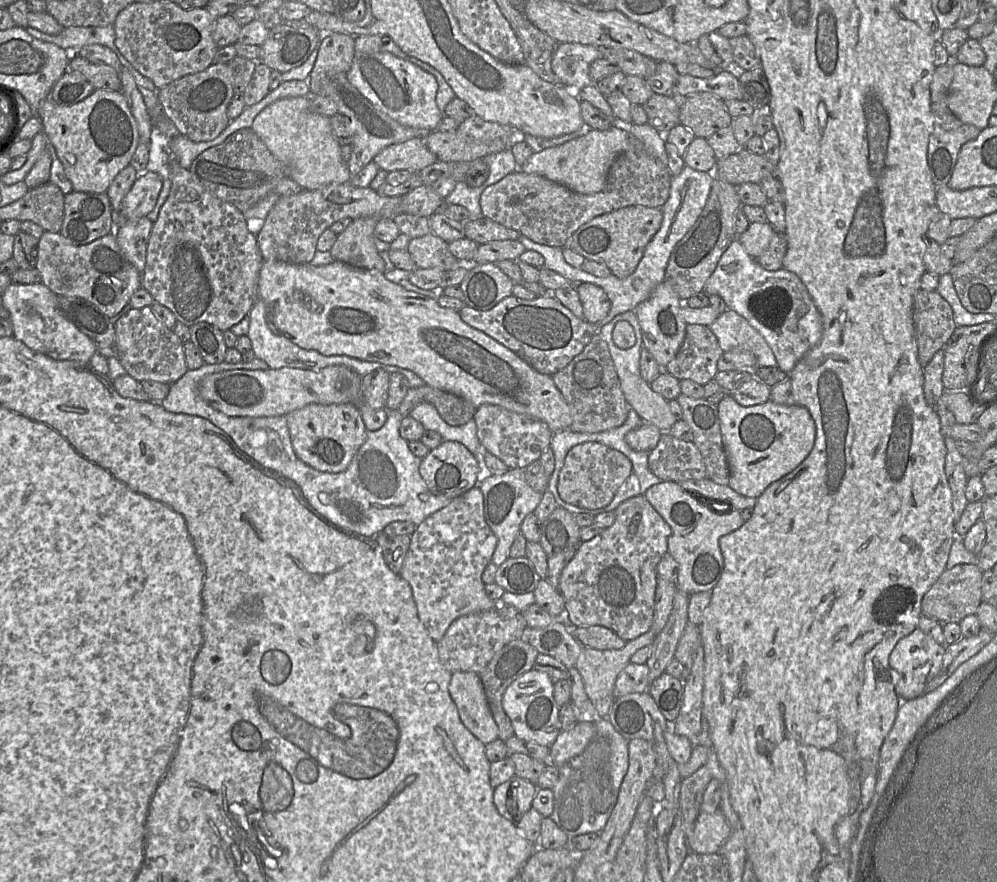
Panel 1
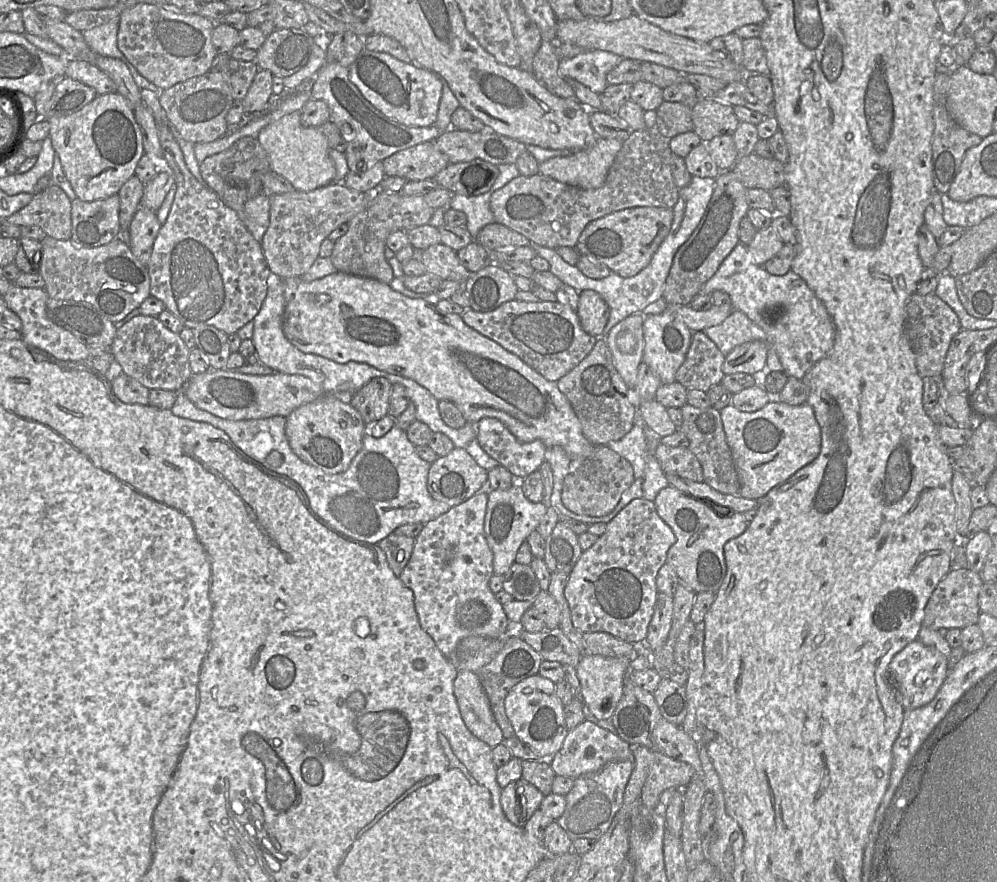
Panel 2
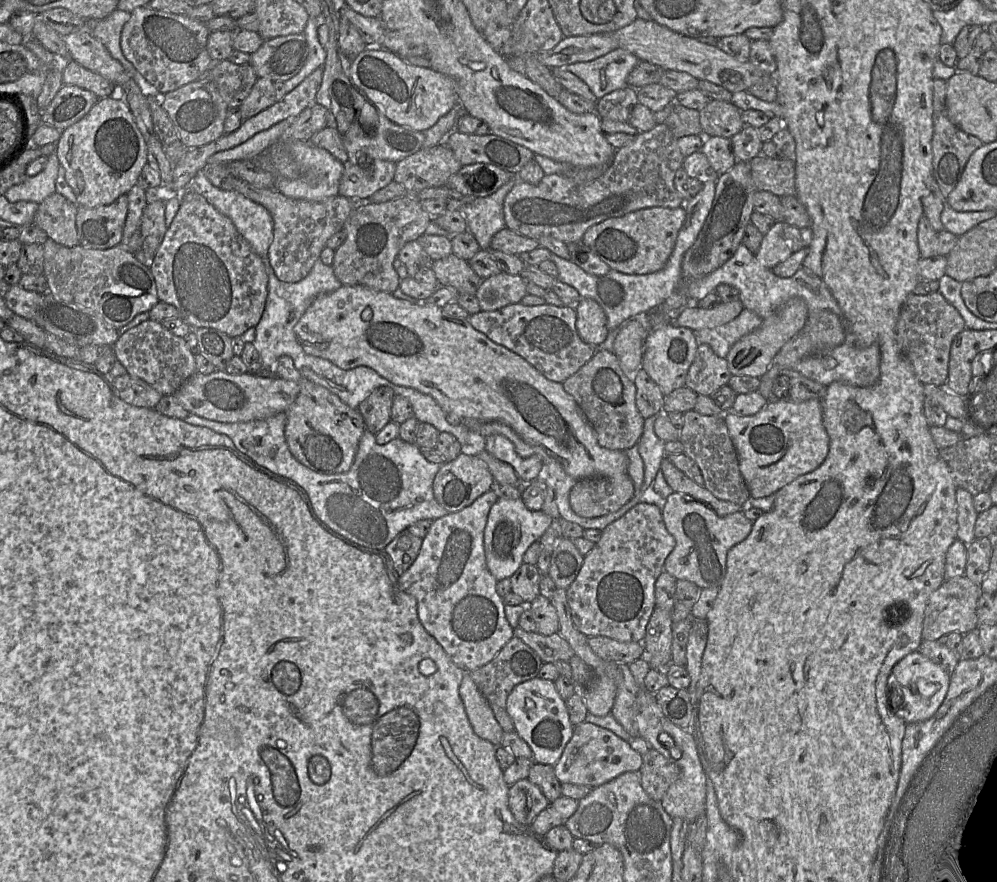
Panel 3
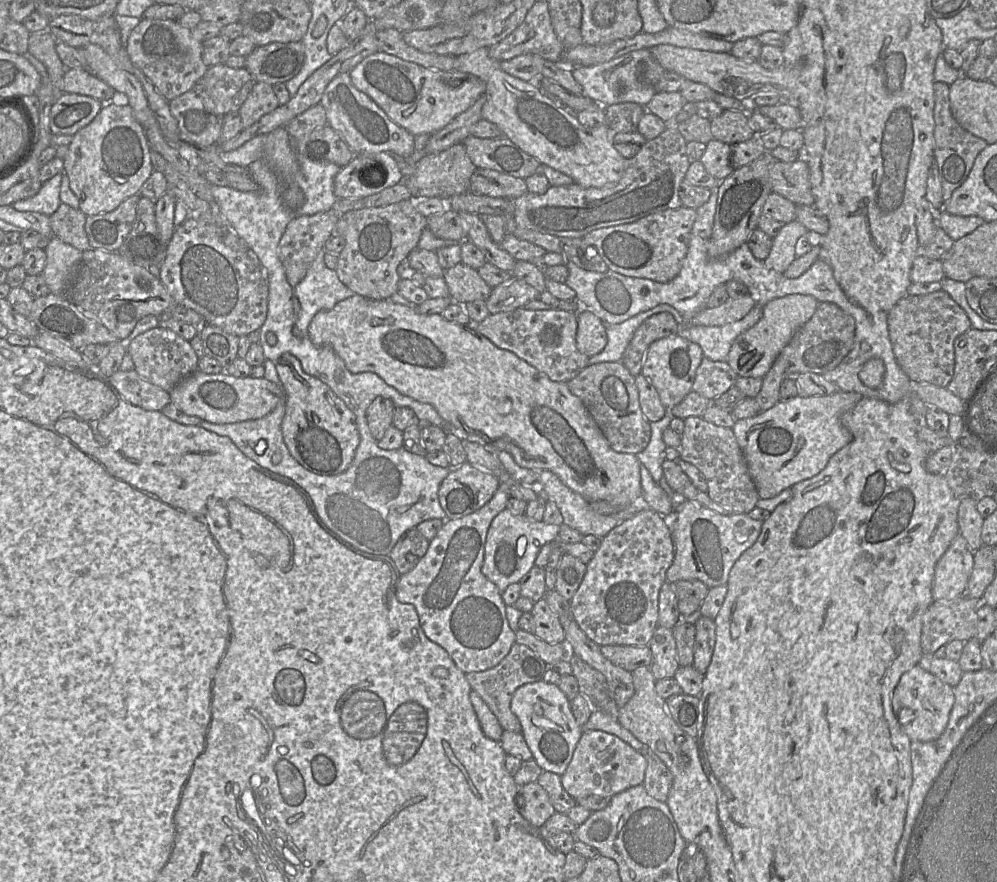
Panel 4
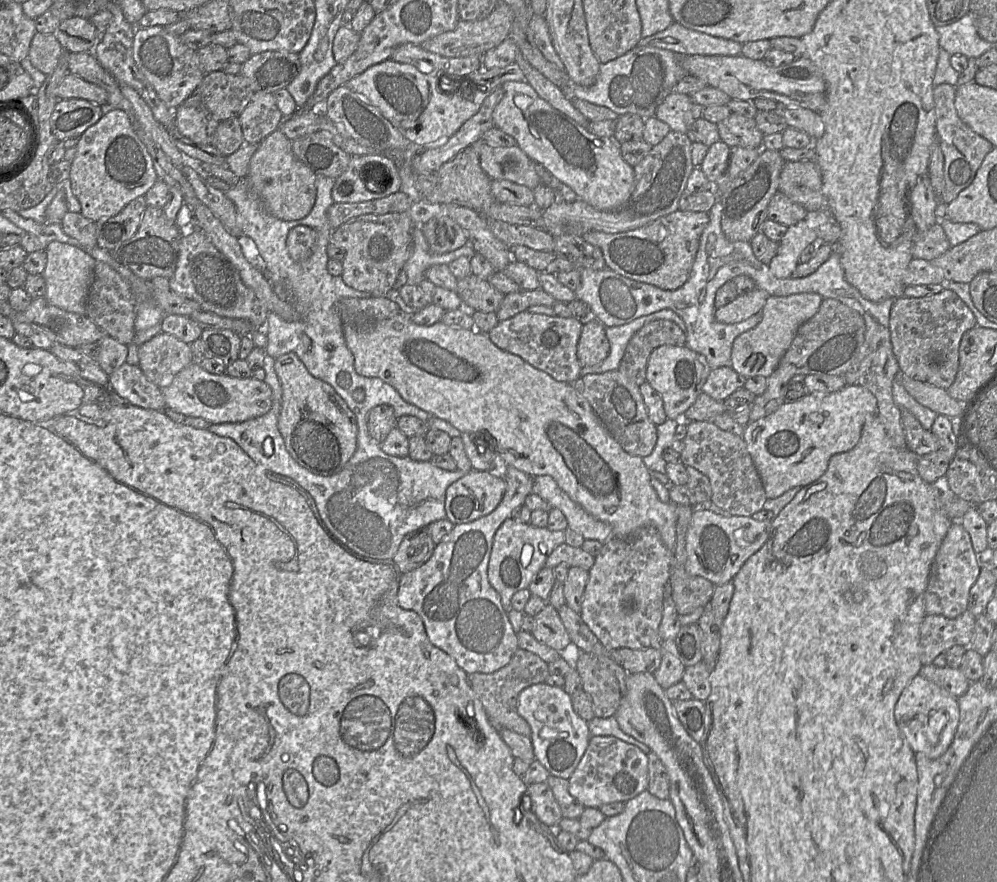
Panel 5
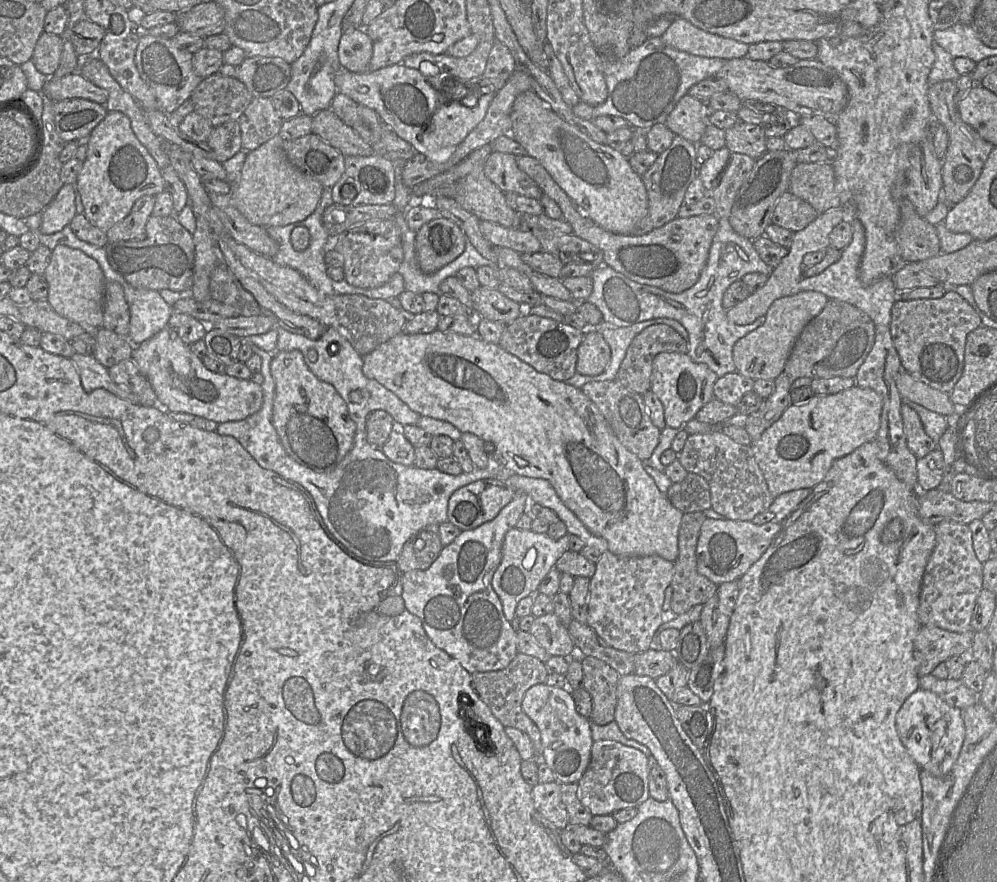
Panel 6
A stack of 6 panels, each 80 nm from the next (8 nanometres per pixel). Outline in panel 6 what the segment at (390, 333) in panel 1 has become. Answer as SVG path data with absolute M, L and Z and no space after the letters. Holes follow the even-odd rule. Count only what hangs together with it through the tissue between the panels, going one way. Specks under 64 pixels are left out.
M438 329L428 334L407 334L402 331L363 356L362 372L365 377L376 380L393 392L420 416L447 421L461 433L473 433L482 439L486 445L489 445L492 464L503 466L518 475L548 480L563 504L575 514L592 534L604 538L608 544L608 550L613 554L618 556L657 555L671 562L677 559L679 528L684 513L672 505L666 493L659 490L653 478L644 470L643 461L621 444L597 406L581 389L538 372L529 364L502 349L498 344L488 343L476 336L442 332Z

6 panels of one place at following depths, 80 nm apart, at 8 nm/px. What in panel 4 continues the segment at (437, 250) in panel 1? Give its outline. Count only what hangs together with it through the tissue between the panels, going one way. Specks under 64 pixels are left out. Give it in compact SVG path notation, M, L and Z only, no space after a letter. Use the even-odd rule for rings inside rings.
M463 262L444 271L443 279L449 289L452 301L466 304L489 298L492 288L480 277L477 270Z

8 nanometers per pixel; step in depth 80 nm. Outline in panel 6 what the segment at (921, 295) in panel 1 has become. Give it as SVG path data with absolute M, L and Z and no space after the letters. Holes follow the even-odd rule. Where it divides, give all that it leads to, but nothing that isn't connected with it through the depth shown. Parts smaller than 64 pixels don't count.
M954 291L937 299L898 300L891 311L890 331L902 367L914 379L947 394L962 375L967 335L980 326L978 314Z

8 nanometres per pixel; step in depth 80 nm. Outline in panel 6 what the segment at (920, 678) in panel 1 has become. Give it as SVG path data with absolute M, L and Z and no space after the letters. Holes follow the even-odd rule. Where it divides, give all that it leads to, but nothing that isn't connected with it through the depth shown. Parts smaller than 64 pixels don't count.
M918 688L904 701L897 712L896 728L904 747L920 770L938 777L951 772L965 738L960 709L950 706L933 692Z

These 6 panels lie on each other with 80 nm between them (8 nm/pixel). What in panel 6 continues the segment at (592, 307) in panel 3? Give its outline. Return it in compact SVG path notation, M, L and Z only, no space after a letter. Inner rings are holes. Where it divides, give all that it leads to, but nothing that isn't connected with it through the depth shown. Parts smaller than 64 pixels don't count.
M589 327L583 334L577 349L576 372L585 376L599 375L610 363L610 347L600 328Z

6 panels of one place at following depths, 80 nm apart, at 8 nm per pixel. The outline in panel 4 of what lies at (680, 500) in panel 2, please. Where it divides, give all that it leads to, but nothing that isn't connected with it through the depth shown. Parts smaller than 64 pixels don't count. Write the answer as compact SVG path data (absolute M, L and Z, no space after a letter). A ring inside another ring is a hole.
M683 496L671 500L677 519L670 529L674 559L666 572L667 581L699 580L709 588L726 584L734 563L757 541L763 521L752 519L747 514L721 515Z

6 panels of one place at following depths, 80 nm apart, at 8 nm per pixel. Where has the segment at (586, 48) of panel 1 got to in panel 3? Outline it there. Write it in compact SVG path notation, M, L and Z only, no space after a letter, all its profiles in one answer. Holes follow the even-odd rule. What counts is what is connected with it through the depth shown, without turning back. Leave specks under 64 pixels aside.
M618 48L592 61L564 65L561 69L576 75L590 88L596 98L600 99L615 90L629 86L627 77L639 62L634 54Z

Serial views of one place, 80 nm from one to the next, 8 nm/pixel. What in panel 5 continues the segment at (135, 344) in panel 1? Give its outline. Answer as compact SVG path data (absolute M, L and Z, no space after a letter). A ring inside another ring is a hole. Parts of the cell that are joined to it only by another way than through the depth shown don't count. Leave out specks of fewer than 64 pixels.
M164 332L138 346L138 359L138 366L145 376L161 389L170 384L178 372L194 363L190 345Z

